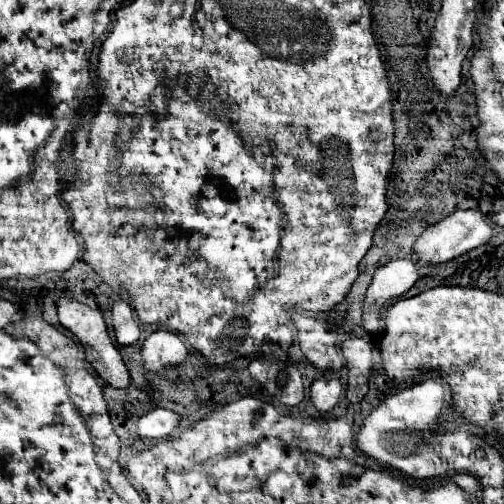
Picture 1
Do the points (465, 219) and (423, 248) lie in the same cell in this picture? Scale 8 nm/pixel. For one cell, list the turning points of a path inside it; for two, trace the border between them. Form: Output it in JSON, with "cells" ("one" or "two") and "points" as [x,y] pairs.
{"cells":"one","points":[[454,219]]}

